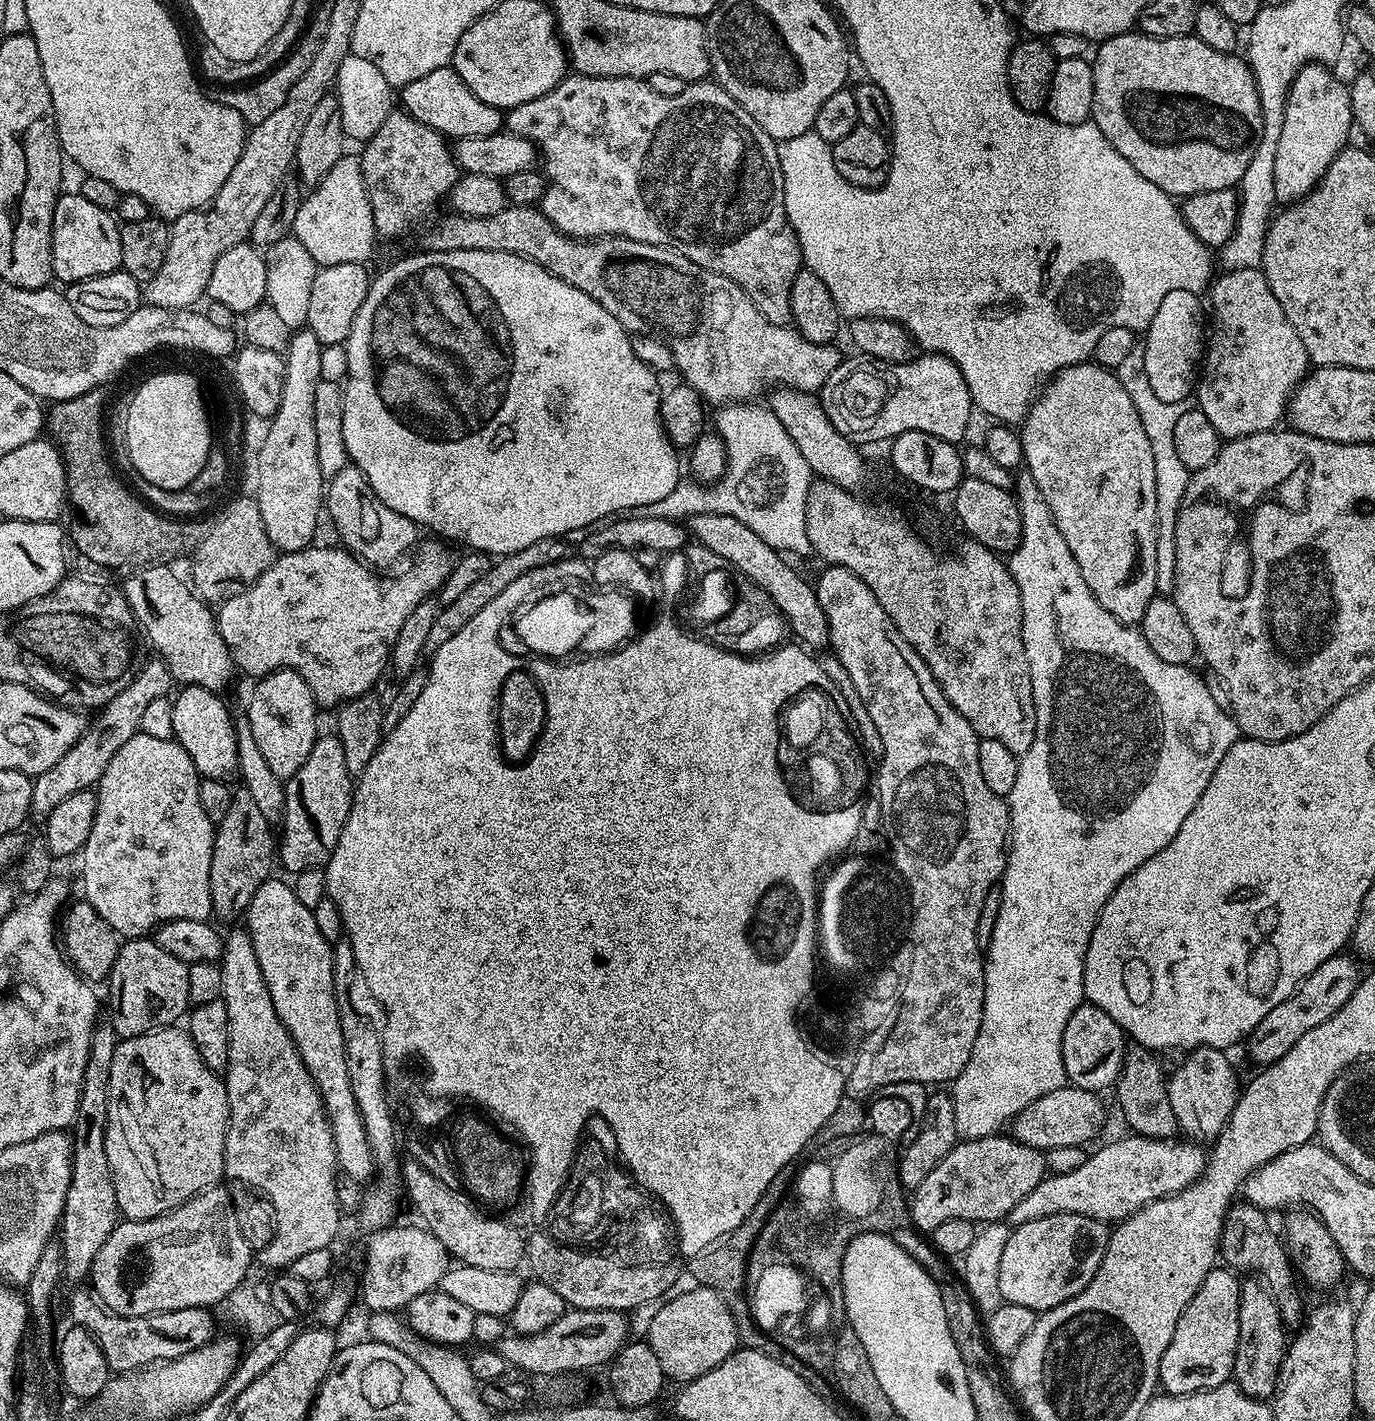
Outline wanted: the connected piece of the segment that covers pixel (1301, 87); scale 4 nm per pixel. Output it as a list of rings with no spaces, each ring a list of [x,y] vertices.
[[[1303,64],[1288,87],[1286,118],[1274,162],[1274,194],[1281,205],[1301,200],[1312,191],[1337,154],[1349,147],[1348,135],[1354,132],[1349,85],[1345,81],[1343,84],[1332,71],[1322,64]]]

